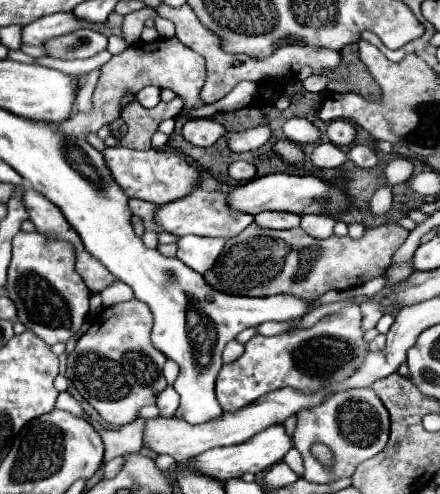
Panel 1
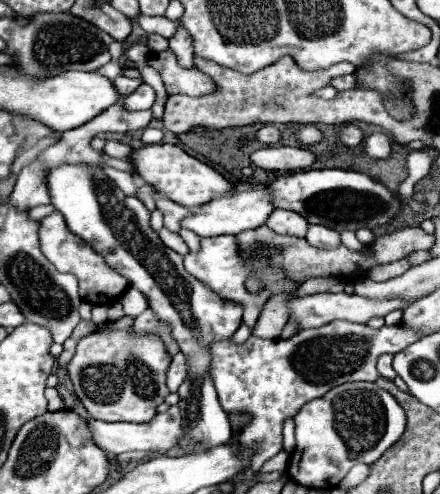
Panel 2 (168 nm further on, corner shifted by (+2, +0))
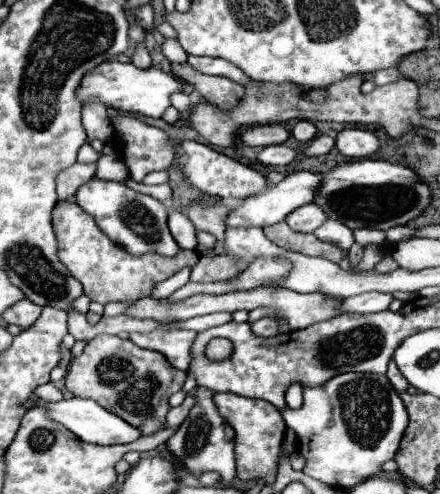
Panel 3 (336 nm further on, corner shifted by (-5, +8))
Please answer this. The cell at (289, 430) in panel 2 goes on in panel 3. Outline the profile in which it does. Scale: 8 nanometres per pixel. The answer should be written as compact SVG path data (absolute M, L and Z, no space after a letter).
M291 384L289 388L287 388L287 392L285 392L285 402L289 404L289 406L301 406L301 384Z

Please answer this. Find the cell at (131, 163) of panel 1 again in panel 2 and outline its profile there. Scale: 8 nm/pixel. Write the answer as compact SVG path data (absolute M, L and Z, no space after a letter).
M150 144L150 146L142 146L142 148L134 150L128 160L134 166L136 174L146 184L150 184L158 194L164 194L172 202L182 204L186 208L200 206L204 202L210 202L216 196L224 196L232 188L232 184L222 174L218 174L214 168L210 168L204 162L200 162L198 158L186 154L176 144Z

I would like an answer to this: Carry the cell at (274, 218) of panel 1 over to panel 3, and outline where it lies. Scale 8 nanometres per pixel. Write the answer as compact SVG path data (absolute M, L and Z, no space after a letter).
M307 204L305 208L297 208L287 216L287 224L297 232L315 232L319 224L327 220L327 214L317 204Z

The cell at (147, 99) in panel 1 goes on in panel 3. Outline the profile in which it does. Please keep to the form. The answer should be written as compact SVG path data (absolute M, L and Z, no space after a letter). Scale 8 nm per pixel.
M103 62L83 78L77 94L81 102L99 96L109 108L133 114L145 114L151 118L161 118L163 112L171 106L171 96L175 92L183 92L183 82L175 78L171 72L163 72L161 68L137 68L133 62Z

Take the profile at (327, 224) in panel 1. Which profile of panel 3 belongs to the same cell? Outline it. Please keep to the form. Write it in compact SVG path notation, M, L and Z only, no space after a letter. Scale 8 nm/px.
M327 220L321 228L315 230L315 236L317 236L319 240L323 240L323 242L335 244L335 246L341 248L345 254L347 254L349 248L353 246L353 244L351 244L353 232L351 232L345 224L341 224L339 220Z

